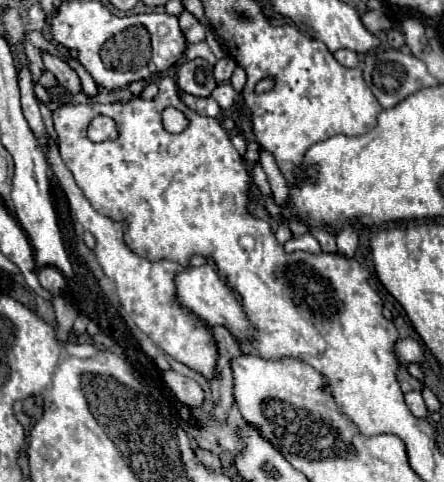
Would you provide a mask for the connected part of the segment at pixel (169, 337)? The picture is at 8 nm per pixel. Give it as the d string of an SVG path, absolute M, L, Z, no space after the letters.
M23 66L21 72L17 74L17 78L19 78L19 88L21 88L23 116L29 122L29 128L31 128L33 136L37 138L39 146L43 148L43 154L45 154L49 168L53 170L63 192L67 194L67 200L69 200L69 206L71 206L75 218L81 222L81 226L85 230L89 230L95 236L95 240L97 240L97 248L95 248L97 262L101 264L105 276L115 280L121 306L131 316L131 320L141 328L141 332L145 332L165 354L169 354L177 362L193 368L195 372L199 372L201 376L205 376L211 382L213 376L215 376L215 366L217 366L217 358L219 358L215 338L213 338L213 330L209 326L205 326L187 306L183 306L177 298L177 292L175 292L175 276L179 272L183 272L185 266L175 264L173 260L151 262L151 260L145 260L145 258L133 254L123 242L123 226L117 220L101 216L99 212L95 212L91 208L91 204L87 202L83 192L77 188L69 168L63 164L59 148L55 144L47 144L47 126L43 122L39 104L33 96L33 84L31 84L29 68Z

